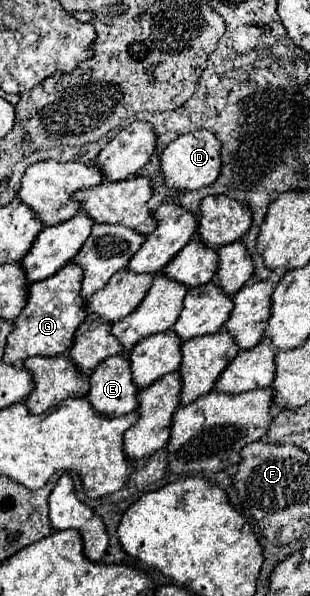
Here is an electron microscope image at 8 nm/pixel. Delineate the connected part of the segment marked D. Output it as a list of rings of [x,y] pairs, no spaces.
[[[197,130],[179,136],[161,152],[161,174],[165,184],[175,190],[199,190],[211,186],[221,174],[221,146],[209,130]]]

